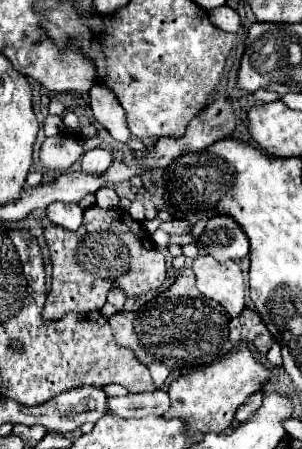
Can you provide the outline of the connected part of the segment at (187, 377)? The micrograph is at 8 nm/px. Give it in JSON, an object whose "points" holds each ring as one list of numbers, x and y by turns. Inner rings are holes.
{"points":[[240,347,236,353,222,357,218,363,184,373,180,379,172,381,168,387,172,405,164,417,182,417,188,421,188,429,192,429,192,433,222,433,232,425,236,409,252,393,262,391,270,375,272,371,258,361,248,347]]}

